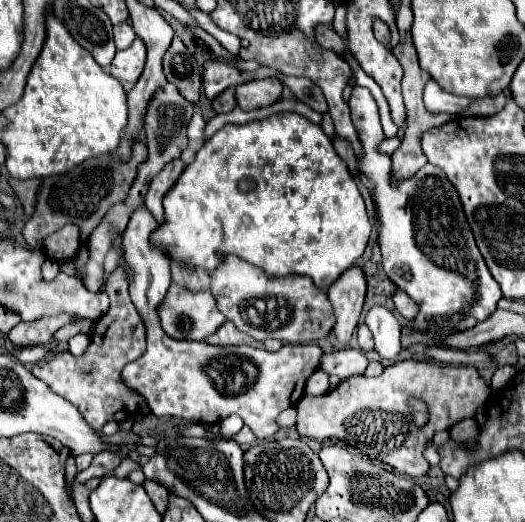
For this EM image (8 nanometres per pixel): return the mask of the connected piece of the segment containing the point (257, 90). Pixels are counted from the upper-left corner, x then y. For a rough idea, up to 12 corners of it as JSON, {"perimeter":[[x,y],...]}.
{"perimeter":[[279,78],[237,86],[241,110],[257,110],[281,98]]}

